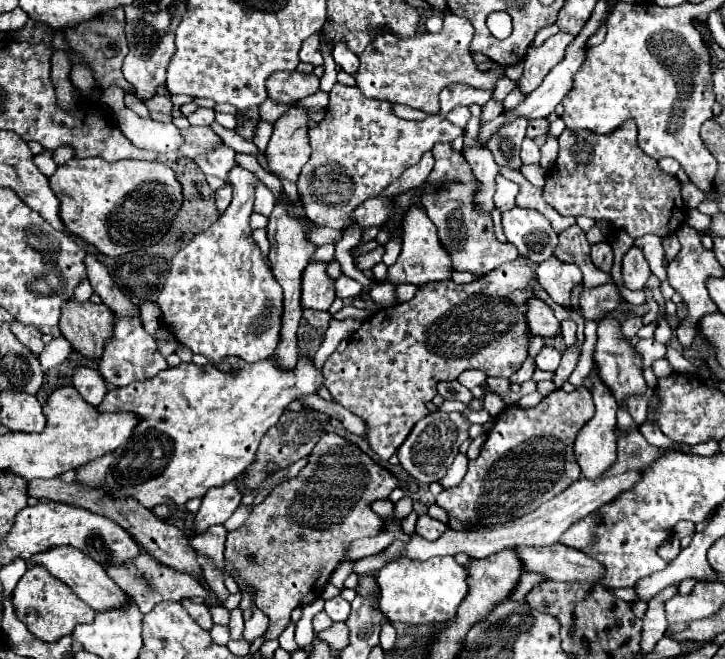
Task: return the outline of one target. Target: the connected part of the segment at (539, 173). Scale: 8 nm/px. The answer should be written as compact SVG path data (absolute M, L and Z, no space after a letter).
M523 165L523 167L521 167L521 173L523 173L523 177L525 177L529 183L533 183L535 187L543 187L545 173L543 173L543 169L541 169L539 165Z

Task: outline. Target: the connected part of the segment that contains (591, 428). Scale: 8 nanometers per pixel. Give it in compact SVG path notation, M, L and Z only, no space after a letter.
M593 367L591 373L589 373L589 379L593 383L593 389L591 389L591 395L593 395L593 401L595 401L595 415L585 423L585 427L579 431L577 439L575 439L575 459L581 467L581 473L583 477L587 479L597 479L599 475L603 475L603 471L607 471L607 467L611 467L615 463L615 447L617 447L617 435L615 435L615 413L619 409L615 397L611 395L611 391L607 389L607 385L601 383L599 379L599 371Z

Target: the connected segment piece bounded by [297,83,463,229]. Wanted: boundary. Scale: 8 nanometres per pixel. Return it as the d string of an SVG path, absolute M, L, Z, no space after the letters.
M335 83L329 93L325 119L309 129L311 159L301 169L297 201L311 223L343 229L349 225L349 215L355 207L379 195L391 179L397 179L405 169L419 163L433 143L453 141L461 133L463 129L449 123L443 115L429 115L419 123L403 121L393 113L391 103L367 99L357 87Z

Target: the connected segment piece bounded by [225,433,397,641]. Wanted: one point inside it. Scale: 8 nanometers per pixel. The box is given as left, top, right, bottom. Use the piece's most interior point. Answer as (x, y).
(299, 534)

